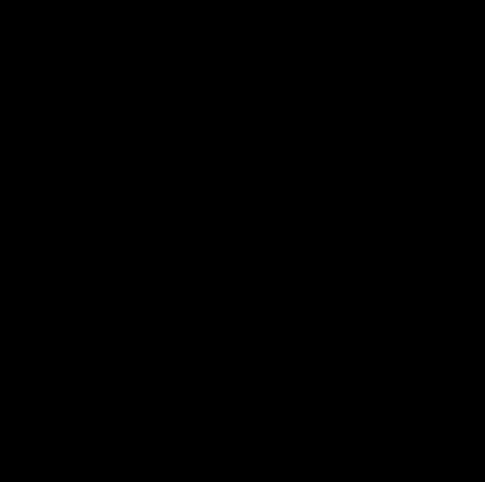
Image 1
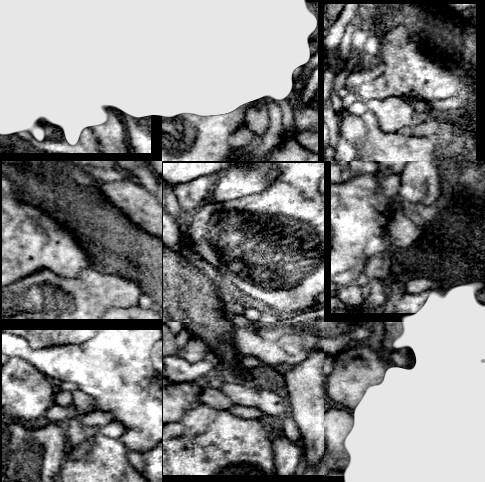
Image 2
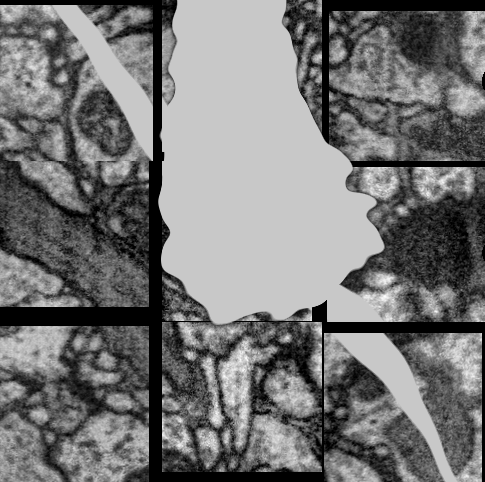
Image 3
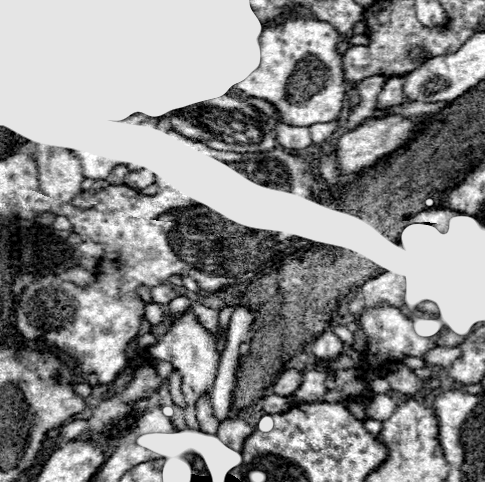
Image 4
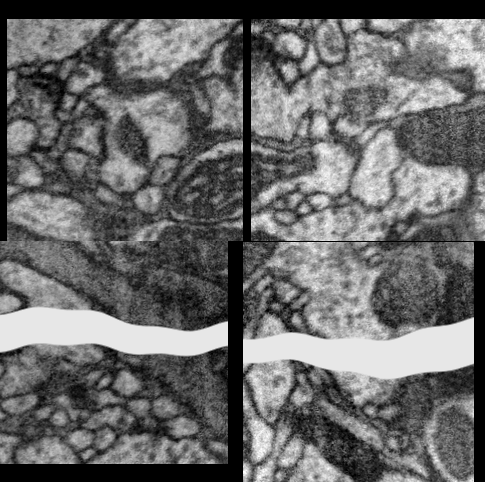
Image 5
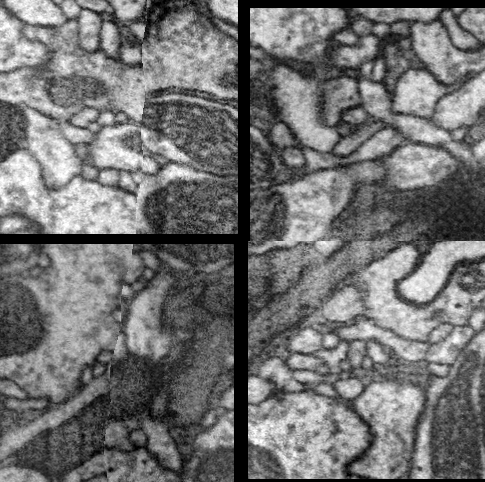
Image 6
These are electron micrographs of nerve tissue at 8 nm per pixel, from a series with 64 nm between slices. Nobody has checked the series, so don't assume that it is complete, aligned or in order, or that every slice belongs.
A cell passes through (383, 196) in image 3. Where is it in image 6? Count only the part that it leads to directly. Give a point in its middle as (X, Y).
(43, 137)

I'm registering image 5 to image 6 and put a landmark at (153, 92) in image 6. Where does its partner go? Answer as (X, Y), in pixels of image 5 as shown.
(275, 141)

